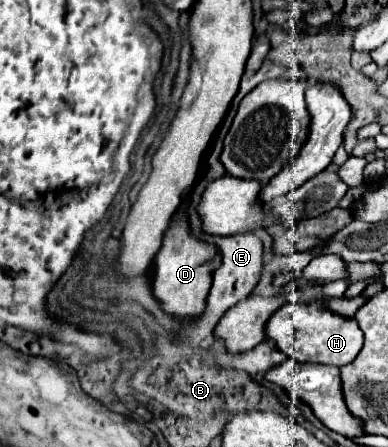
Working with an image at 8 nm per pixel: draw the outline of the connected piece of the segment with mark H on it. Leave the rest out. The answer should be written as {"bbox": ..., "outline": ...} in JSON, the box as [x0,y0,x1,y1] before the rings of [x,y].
{"bbox":[266,303,362,367],"outline":[[[286,303],[266,321],[266,339],[298,363],[322,363],[342,367],[356,359],[362,349],[362,331],[354,319],[336,317],[320,303]]]}

